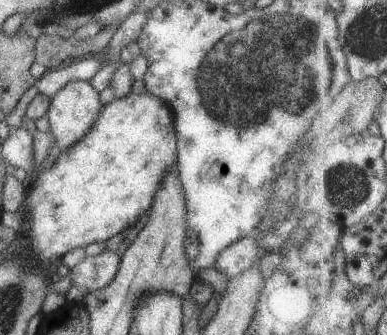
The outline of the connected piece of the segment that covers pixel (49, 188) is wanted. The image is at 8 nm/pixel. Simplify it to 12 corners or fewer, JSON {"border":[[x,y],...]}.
{"border":[[102,105],[24,199],[39,262],[104,243],[175,162],[169,106]]}

